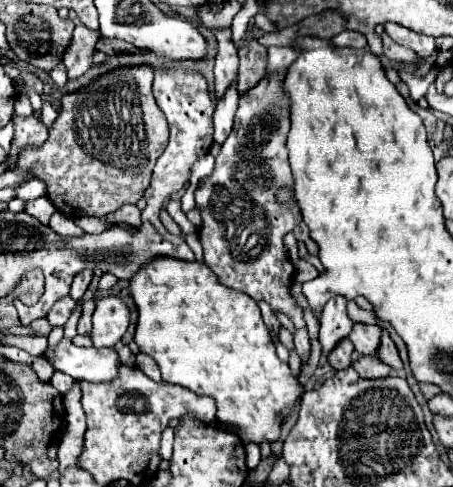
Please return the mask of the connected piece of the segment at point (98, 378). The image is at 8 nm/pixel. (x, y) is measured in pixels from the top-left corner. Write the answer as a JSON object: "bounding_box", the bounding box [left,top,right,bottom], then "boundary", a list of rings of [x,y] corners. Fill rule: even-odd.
{"bounding_box":[48,339,120,383],"boundary":[[[62,339],[54,355],[48,357],[56,369],[70,375],[78,381],[92,381],[92,383],[110,383],[118,377],[120,359],[114,347],[76,347],[72,341]]]}

